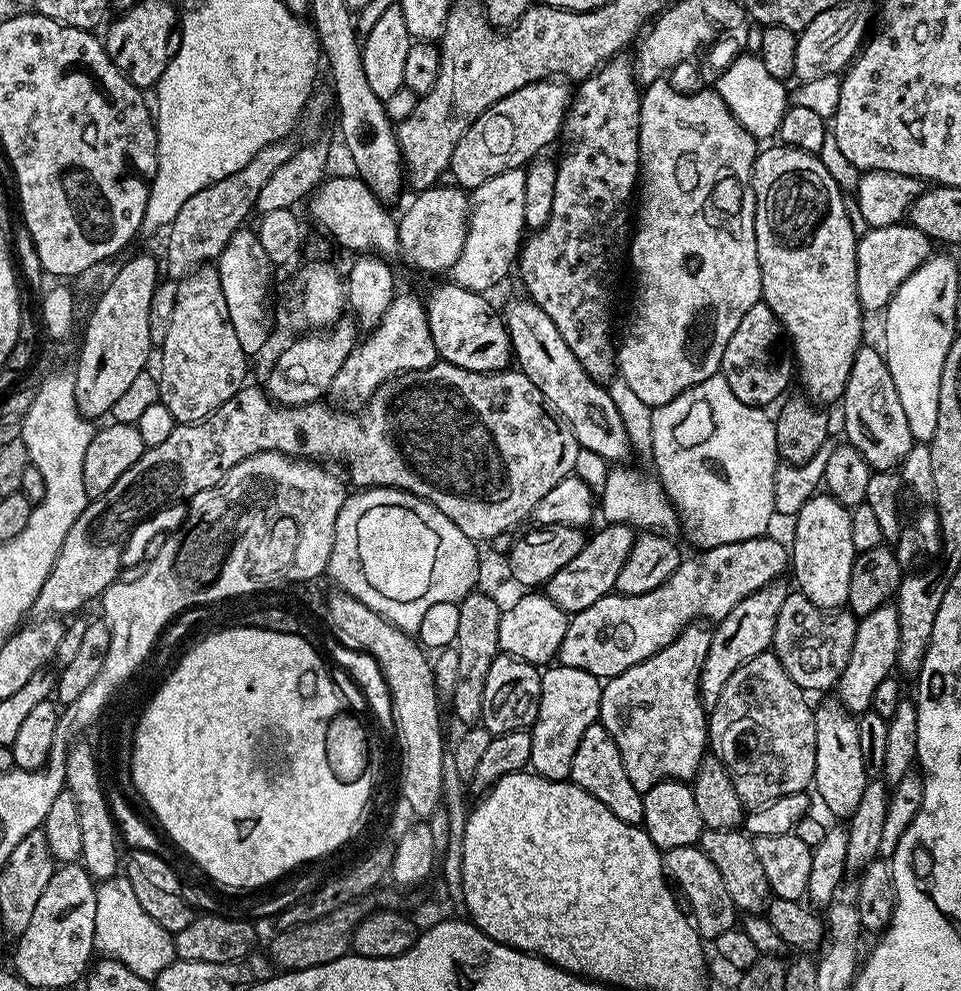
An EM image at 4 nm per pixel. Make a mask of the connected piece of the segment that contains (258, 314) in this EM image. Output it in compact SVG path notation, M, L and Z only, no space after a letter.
M243 228L236 231L227 246L223 248L222 254L216 261L216 269L226 297L228 320L234 326L238 344L245 355L254 356L263 350L274 328L274 318L271 314L276 266L270 262L255 231Z

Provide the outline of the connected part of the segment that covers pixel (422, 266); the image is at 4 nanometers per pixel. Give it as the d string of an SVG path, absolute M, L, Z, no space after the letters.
M433 186L415 193L416 201L399 217L399 255L420 272L447 273L458 262L468 233L470 196L459 186Z

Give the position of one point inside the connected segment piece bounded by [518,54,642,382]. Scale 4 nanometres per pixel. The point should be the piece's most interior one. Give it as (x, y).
(566, 266)

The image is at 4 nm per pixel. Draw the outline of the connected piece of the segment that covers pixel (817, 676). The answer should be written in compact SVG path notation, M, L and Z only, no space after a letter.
M799 590L789 591L782 610L778 610L778 622L774 626L771 651L786 670L786 674L805 693L835 689L840 683L842 670L850 662L850 650L854 650L854 634L858 617L847 610L819 608Z

